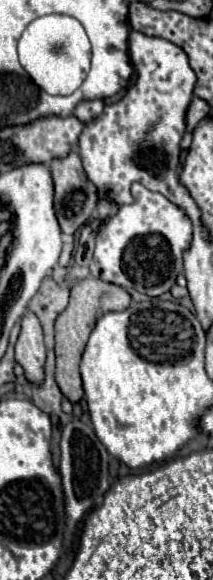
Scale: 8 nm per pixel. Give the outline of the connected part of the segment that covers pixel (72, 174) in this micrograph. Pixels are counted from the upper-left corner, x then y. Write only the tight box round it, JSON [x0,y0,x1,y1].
[50,152,98,234]

